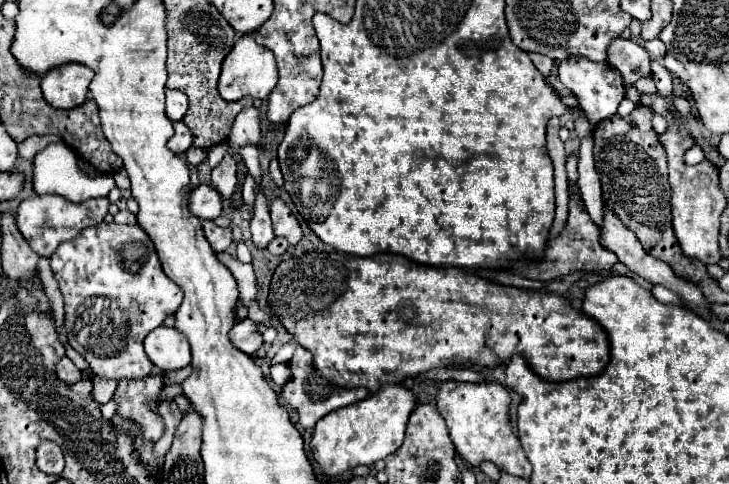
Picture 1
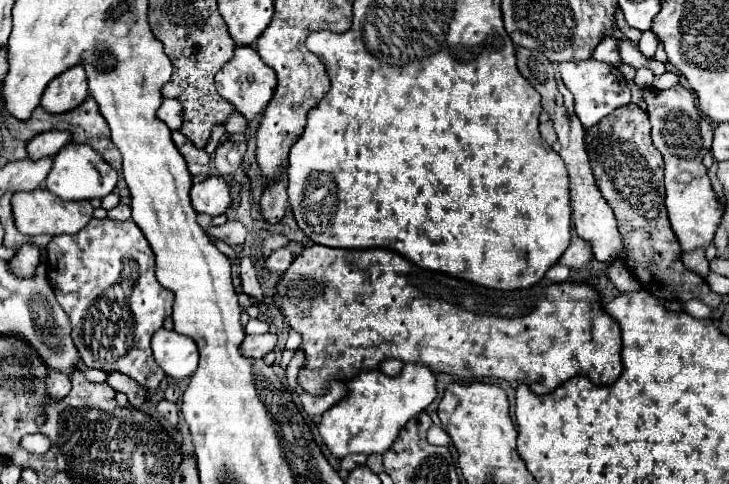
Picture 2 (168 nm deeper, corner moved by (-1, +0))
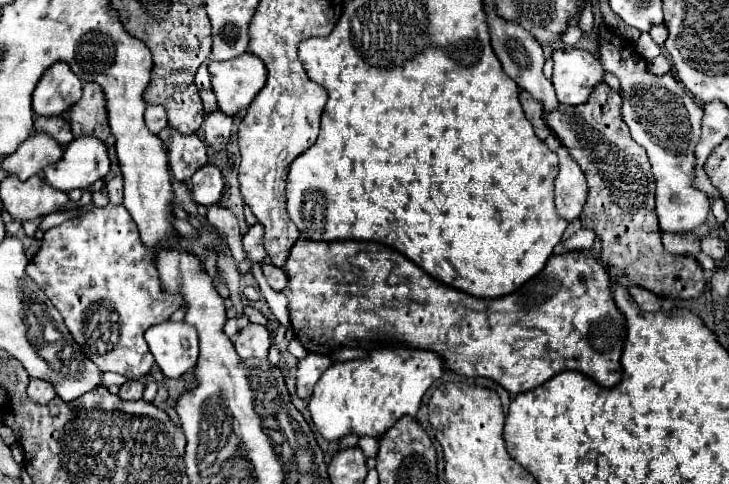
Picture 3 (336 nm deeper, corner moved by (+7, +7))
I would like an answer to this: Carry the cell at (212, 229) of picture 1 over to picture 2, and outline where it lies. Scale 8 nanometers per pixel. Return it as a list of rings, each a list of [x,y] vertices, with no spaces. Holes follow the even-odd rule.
[[[227,221],[225,225],[221,227],[211,227],[207,231],[211,237],[217,237],[221,241],[225,241],[227,245],[235,247],[235,245],[241,245],[245,241],[245,235],[247,235],[247,229],[241,221]]]

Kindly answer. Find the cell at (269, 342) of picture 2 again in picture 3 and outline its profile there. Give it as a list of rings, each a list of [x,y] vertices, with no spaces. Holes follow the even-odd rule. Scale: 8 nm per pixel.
[[[247,324],[235,336],[235,350],[239,358],[267,358],[271,346],[271,334],[261,324]]]

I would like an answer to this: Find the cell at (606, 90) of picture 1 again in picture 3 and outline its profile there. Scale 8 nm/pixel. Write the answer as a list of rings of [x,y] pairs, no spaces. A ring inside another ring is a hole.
[[[559,48],[553,52],[553,86],[557,98],[565,106],[587,102],[595,84],[603,82],[605,70],[599,56],[579,48]]]

